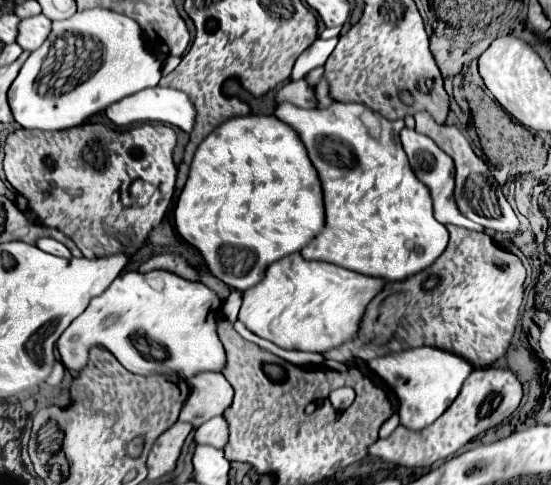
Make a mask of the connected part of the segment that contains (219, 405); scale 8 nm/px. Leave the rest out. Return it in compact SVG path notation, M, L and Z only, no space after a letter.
M200 372L186 382L190 386L190 396L186 398L186 404L182 404L182 412L178 416L180 422L188 422L198 428L208 418L222 416L226 406L232 402L234 390L218 372Z

